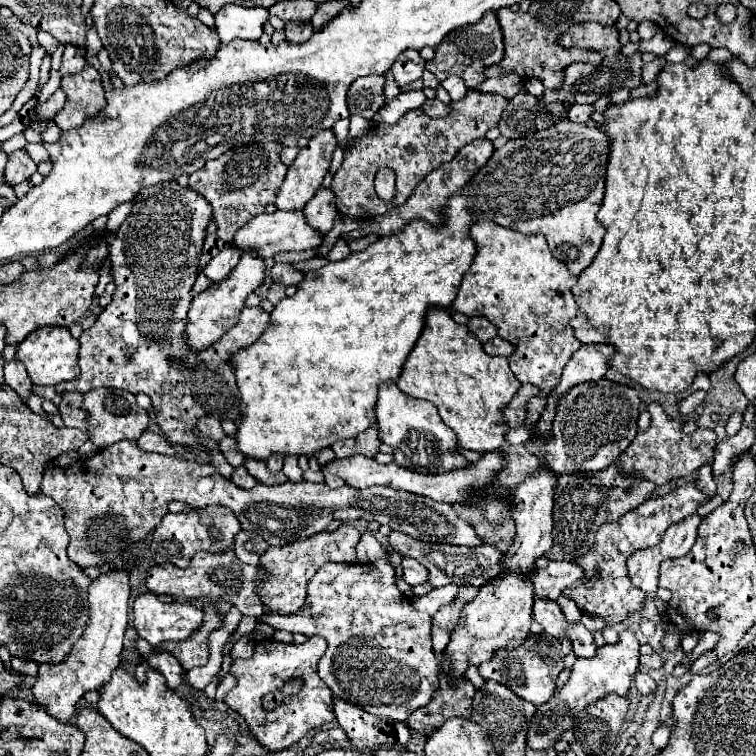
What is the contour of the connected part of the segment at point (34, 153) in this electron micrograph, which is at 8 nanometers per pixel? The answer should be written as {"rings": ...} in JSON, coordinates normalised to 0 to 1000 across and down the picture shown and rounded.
{"rings":[[[37,189],[37,192],[34,192],[34,200],[40,202],[40,208],[42,208],[48,216],[66,213],[66,205],[63,205],[63,200],[61,200],[56,192],[50,192],[50,189]]]}

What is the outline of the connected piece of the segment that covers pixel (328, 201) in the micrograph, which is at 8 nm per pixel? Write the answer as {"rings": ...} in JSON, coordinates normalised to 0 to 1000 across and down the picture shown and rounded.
{"rings":[[[423,247],[421,255],[405,269],[402,284],[407,298],[413,298],[421,306],[437,306],[442,298],[442,290],[447,284],[444,279],[444,258],[437,247]]]}

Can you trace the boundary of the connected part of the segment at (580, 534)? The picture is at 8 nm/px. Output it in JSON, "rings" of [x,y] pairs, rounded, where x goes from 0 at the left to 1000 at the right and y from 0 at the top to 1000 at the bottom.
{"rings":[[[817,612],[786,626],[738,628],[733,647],[733,721],[722,731],[722,737],[733,742],[762,742],[765,737],[775,734],[794,694],[817,689],[825,679],[852,665],[865,647],[868,642],[862,636],[854,636],[849,631],[839,634],[823,626],[823,618],[817,618]]]}

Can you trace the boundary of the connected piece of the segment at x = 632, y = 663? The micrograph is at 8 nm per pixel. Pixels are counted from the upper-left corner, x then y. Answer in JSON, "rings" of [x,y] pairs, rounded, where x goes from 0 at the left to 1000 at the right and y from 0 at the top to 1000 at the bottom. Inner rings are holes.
{"rings":[[[828,832],[820,837],[817,851],[799,856],[791,856],[788,866],[780,872],[762,872],[757,880],[754,898],[743,909],[741,917],[735,917],[722,933],[712,935],[712,943],[706,946],[706,956],[701,956],[701,964],[696,970],[696,980],[704,991],[725,991],[735,980],[741,980],[741,972],[757,962],[757,948],[762,948],[765,940],[770,940],[780,927],[788,927],[791,922],[802,922],[804,917],[828,919],[836,903],[836,893],[844,888],[844,845],[839,843],[836,832]]]}

